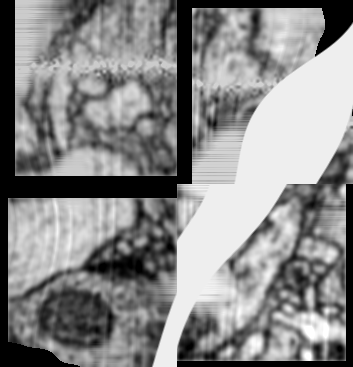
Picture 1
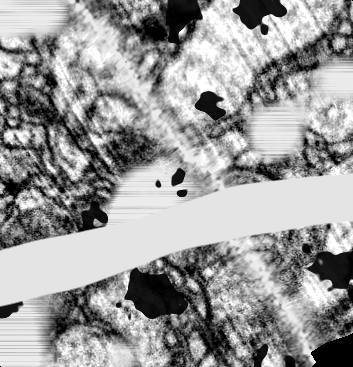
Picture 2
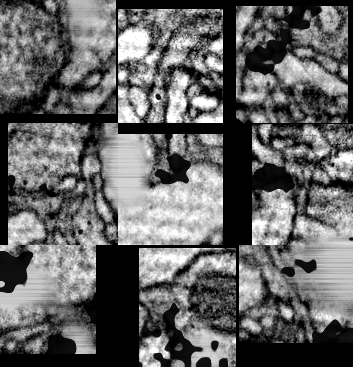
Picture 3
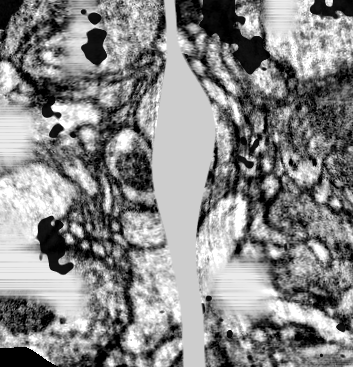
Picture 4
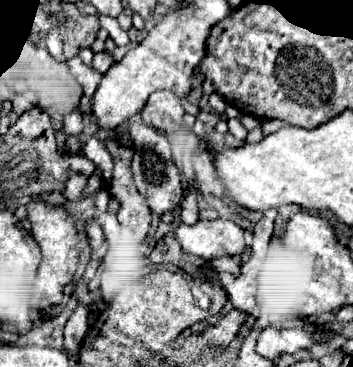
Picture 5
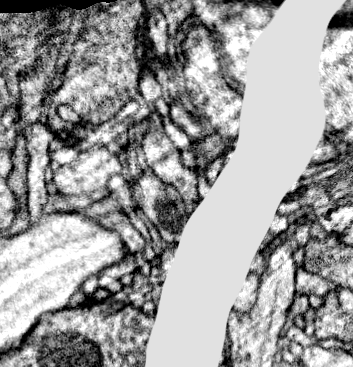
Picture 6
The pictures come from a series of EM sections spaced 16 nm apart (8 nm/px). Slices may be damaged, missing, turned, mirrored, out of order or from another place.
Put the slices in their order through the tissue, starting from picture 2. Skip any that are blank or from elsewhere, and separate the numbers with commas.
2, 1, 3, 6, 5, 4

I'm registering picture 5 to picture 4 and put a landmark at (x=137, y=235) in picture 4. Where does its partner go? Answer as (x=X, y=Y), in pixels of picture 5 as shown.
(x=169, y=105)

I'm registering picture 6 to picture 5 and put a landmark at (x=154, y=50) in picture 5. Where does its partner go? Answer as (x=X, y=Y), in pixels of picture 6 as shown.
(x=266, y=339)

